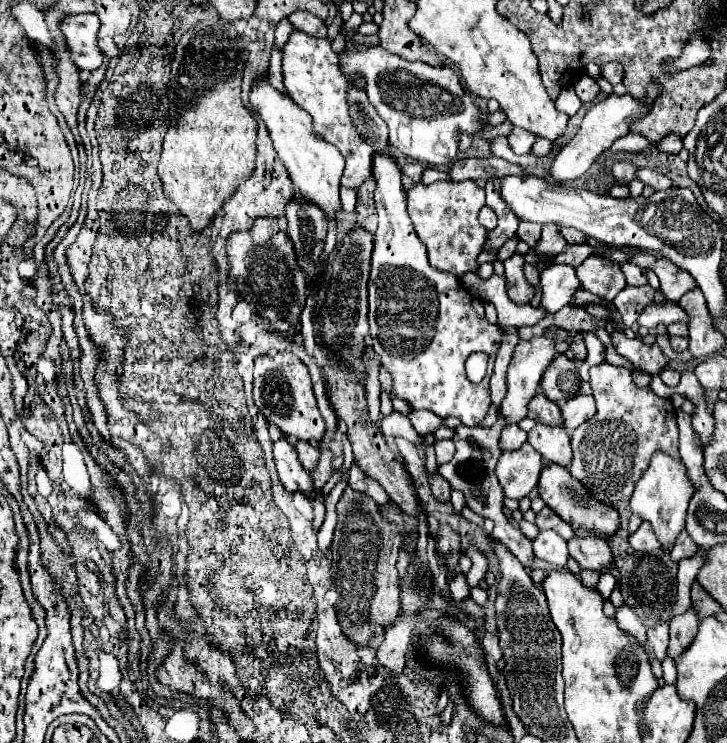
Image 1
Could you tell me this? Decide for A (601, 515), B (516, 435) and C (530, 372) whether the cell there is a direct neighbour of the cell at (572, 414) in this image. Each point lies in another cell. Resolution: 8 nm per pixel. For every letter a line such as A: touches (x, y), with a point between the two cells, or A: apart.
A: apart
B: apart
C: apart

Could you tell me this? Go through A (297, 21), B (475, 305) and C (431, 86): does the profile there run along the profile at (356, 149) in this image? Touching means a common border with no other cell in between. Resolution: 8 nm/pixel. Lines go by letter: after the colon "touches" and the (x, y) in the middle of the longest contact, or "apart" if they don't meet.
A: touches (309, 34)
B: touches (370, 165)
C: touches (342, 71)

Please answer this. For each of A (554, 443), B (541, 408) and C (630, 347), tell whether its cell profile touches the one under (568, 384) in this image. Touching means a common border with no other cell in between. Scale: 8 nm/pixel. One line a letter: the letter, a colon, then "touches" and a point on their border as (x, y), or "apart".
A: apart
B: touches (548, 398)
C: apart

